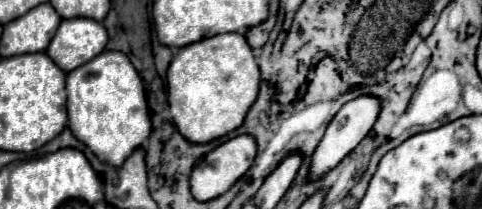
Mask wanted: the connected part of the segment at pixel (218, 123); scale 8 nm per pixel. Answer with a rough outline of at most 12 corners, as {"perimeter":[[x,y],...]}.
{"perimeter":[[241,33],[179,49],[167,71],[183,137],[243,125],[259,67]]}

